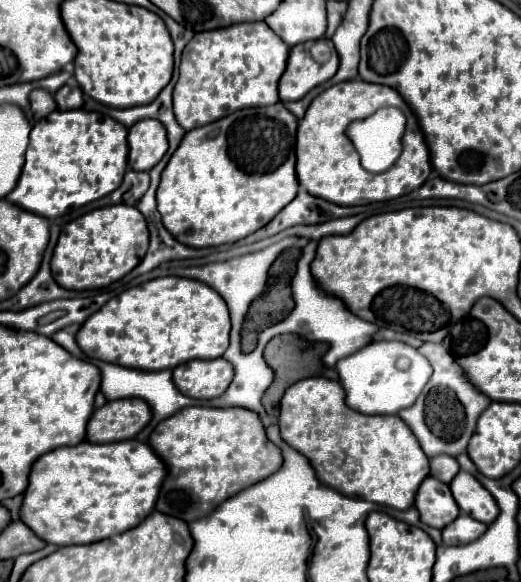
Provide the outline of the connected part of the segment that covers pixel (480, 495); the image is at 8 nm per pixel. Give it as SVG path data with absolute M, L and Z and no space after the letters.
M460 471L450 483L450 491L460 511L474 517L476 521L490 525L496 519L496 513L500 513L494 497L470 473Z

